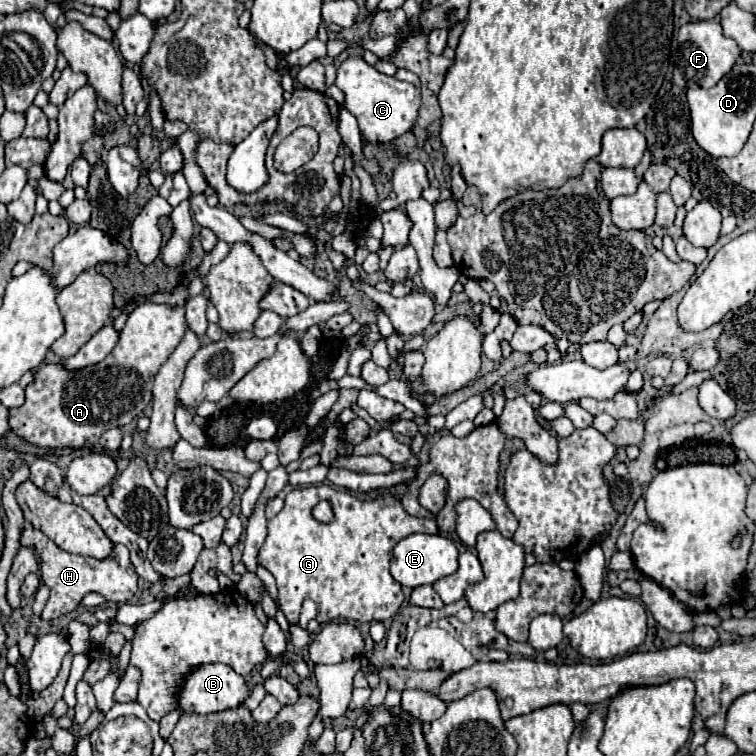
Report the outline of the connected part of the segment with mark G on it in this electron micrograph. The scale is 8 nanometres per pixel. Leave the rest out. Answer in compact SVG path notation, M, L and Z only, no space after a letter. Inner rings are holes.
M326 484L310 486L310 488L294 488L284 498L284 508L278 516L268 520L268 534L262 544L258 561L275 577L278 589L278 599L282 604L284 616L291 624L297 624L300 615L300 604L304 598L312 598L318 606L318 622L328 624L334 618L346 618L356 622L384 622L390 620L404 602L404 594L400 584L390 574L390 556L392 548L398 540L424 532L424 534L438 534L434 520L422 520L410 516L402 504L392 498L388 492L378 494L376 498L364 498L358 494L350 494L348 490L332 488ZM322 500L330 500L334 506L334 522L322 524L312 518L312 508Z

